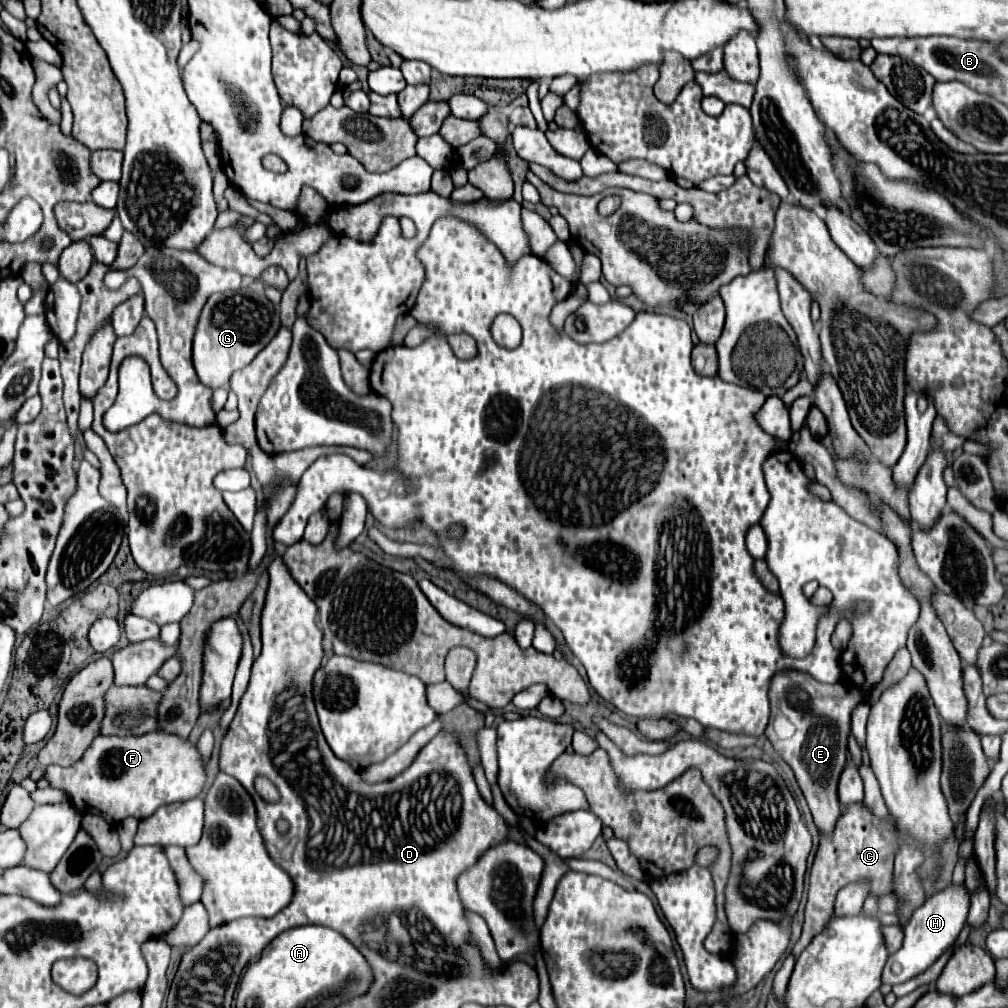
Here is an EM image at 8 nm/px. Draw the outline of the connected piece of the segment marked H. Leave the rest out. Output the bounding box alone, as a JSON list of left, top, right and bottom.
[881,882,971,986]

